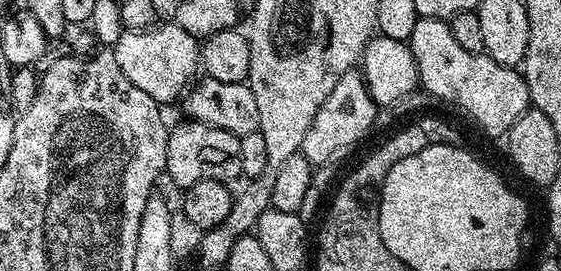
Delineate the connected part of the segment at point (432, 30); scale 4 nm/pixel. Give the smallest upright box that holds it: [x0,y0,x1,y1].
[410,17,529,138]

